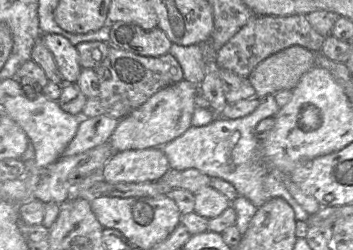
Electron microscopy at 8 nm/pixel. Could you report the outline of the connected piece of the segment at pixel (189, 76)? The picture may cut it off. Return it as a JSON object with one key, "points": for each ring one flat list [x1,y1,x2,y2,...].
{"points":[[173,43,169,53,179,62,184,79,199,88,210,69,204,62,202,45,181,46]]}

